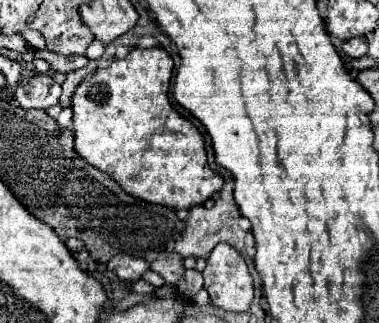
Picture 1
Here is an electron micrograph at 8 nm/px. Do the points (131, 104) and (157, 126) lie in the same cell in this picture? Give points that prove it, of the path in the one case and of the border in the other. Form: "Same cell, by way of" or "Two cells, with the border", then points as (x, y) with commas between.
Same cell, by way of (151, 124)

